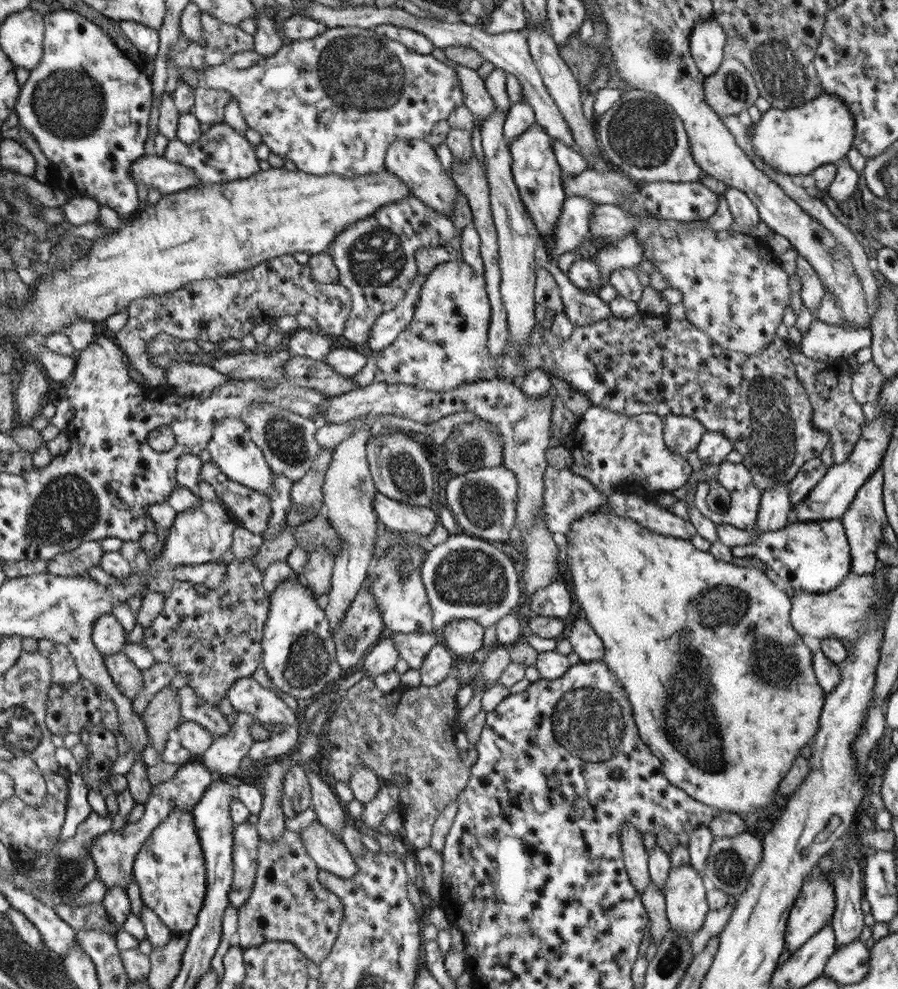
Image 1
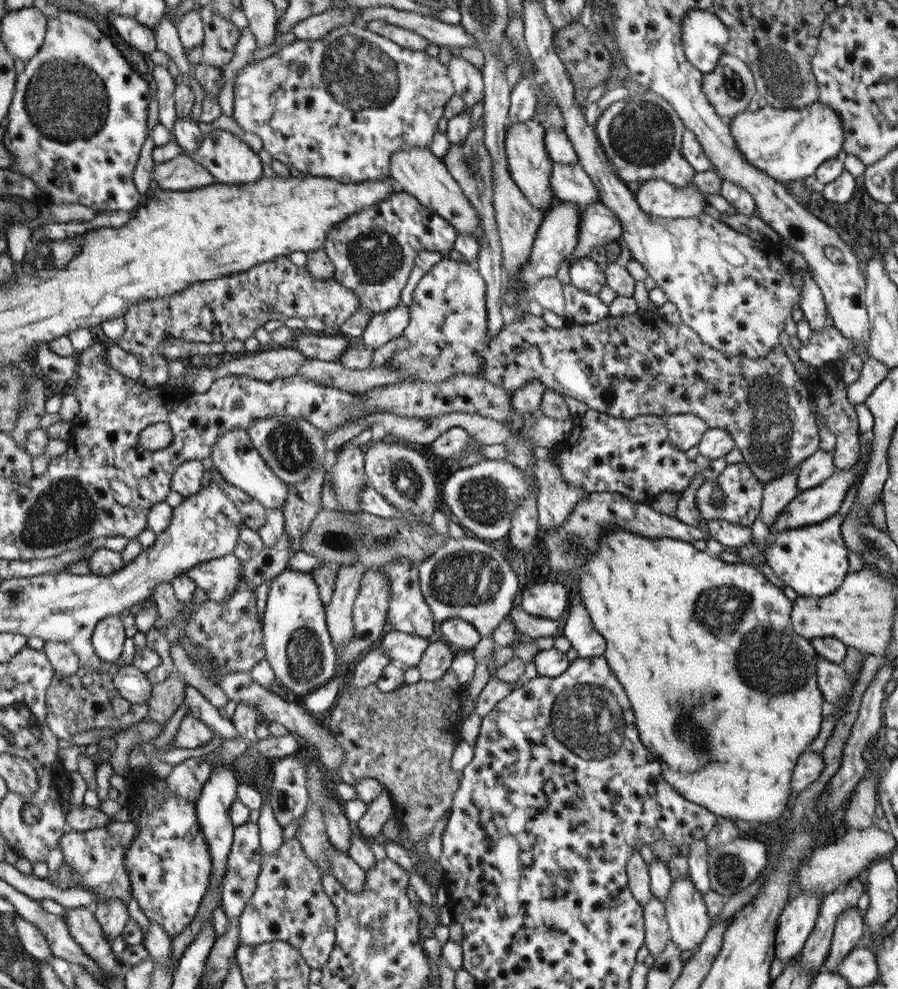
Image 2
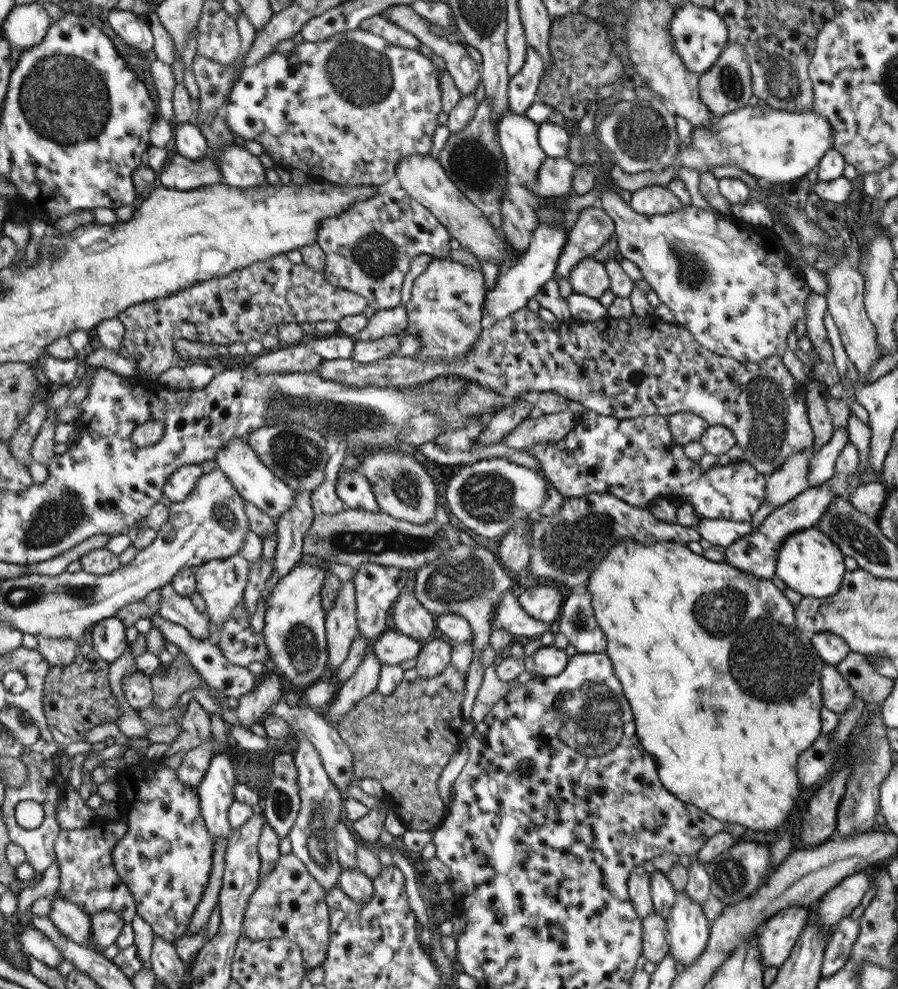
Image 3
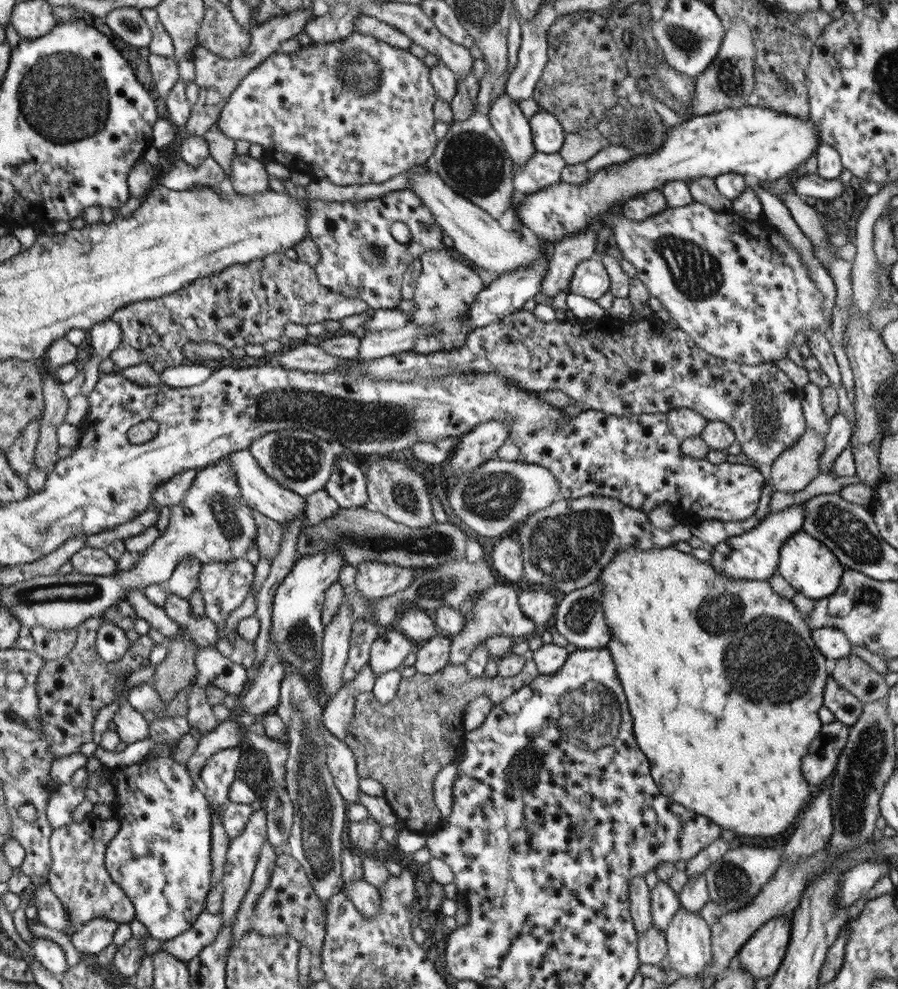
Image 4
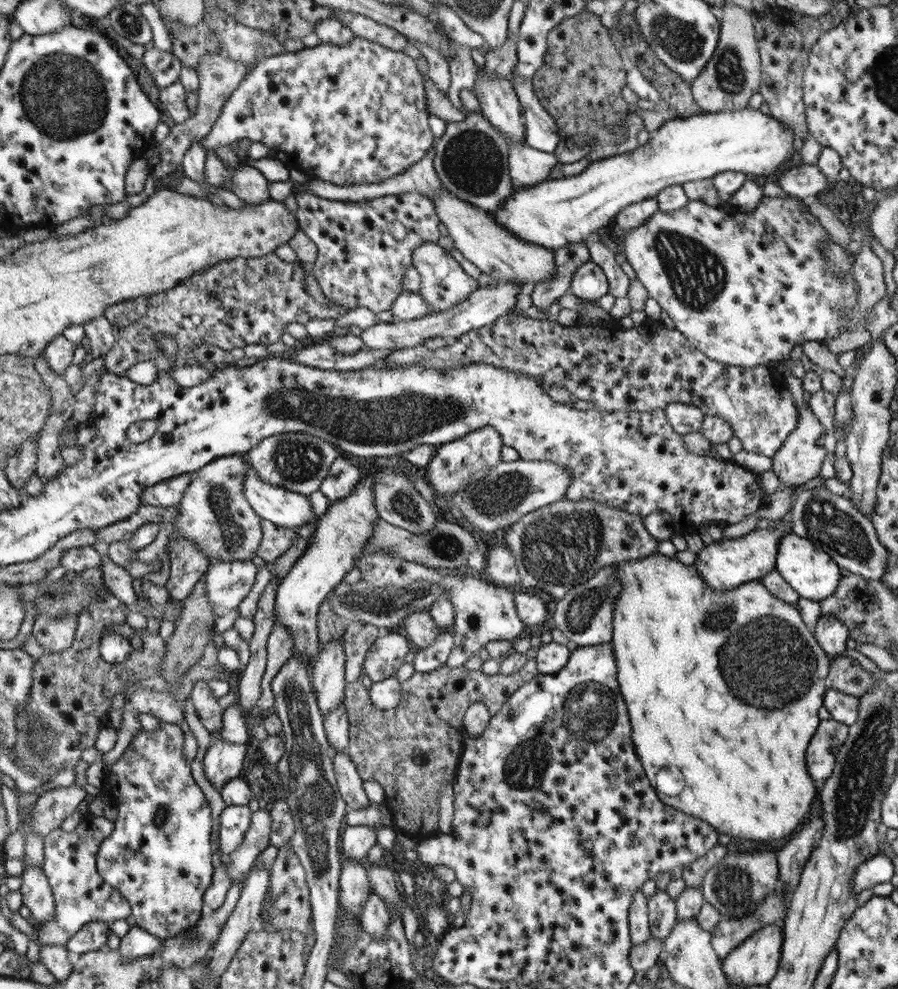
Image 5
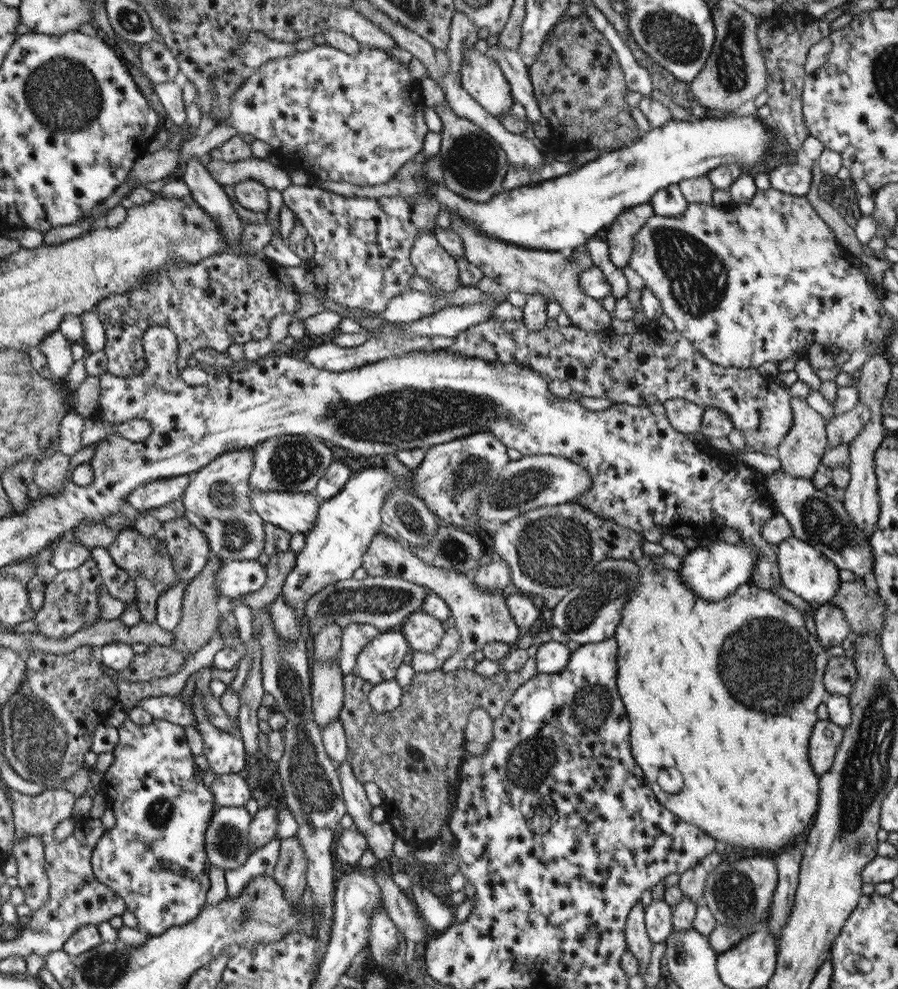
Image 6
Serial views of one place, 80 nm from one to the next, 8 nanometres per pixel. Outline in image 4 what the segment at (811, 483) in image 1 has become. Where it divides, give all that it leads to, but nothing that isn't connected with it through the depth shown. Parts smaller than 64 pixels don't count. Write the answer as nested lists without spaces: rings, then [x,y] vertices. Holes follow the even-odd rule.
[[[839,410],[831,419],[828,434],[825,436],[825,451],[821,456],[820,473],[829,474],[827,469],[833,466],[836,457],[849,448],[852,426],[844,410]]]

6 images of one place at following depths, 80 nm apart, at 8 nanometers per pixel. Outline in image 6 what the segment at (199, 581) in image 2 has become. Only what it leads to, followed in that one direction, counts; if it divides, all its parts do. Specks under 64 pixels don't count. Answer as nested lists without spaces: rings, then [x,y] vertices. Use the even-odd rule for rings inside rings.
[[[258,559],[222,562],[217,574],[219,596],[229,601],[257,592],[267,581],[267,567]]]

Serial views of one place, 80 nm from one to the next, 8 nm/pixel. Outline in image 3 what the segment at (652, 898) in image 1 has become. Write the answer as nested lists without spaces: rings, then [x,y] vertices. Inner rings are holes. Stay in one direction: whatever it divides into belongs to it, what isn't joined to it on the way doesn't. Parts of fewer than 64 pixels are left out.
[[[652,908],[652,913],[644,919],[642,924],[642,953],[646,957],[646,960],[658,964],[669,954],[667,919],[662,919],[656,913],[656,908]]]

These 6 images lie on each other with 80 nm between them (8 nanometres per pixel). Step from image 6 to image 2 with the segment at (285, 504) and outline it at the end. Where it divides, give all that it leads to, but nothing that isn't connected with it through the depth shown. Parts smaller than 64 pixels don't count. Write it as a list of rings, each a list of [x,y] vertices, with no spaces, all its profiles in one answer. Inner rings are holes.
[[[237,426],[220,435],[220,438],[216,439],[211,456],[215,469],[223,475],[224,480],[263,503],[264,508],[283,508],[286,504],[289,498],[289,485],[267,465],[266,460],[255,449],[246,428]]]

